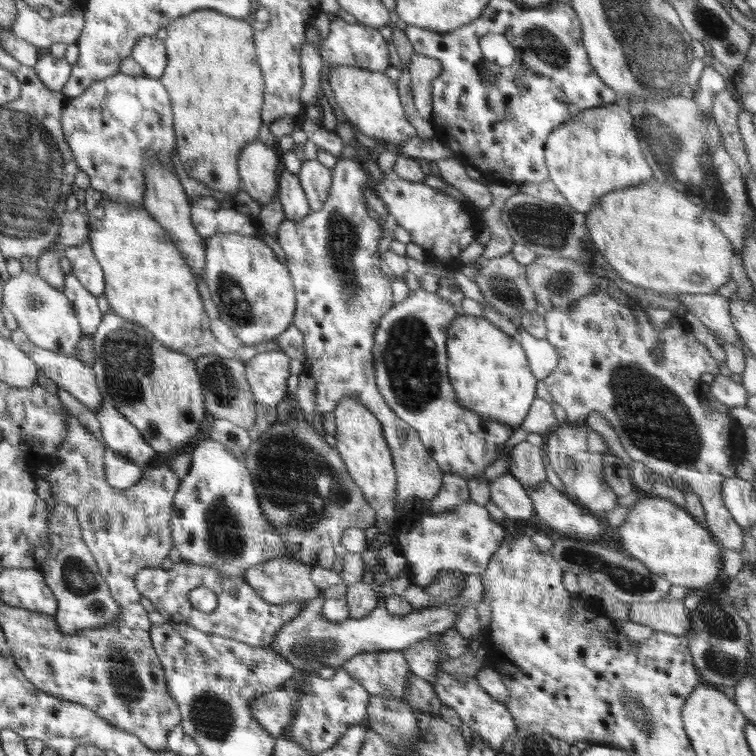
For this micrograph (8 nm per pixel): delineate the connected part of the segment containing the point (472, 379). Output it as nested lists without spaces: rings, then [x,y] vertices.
[[[458,315],[455,320],[452,320],[448,328],[445,344],[448,358],[447,373],[450,377],[450,383],[454,387],[458,405],[476,411],[489,420],[506,424],[513,431],[520,428],[532,402],[537,397],[537,380],[530,371],[525,351],[520,346],[519,341],[502,332],[500,328],[485,318]]]

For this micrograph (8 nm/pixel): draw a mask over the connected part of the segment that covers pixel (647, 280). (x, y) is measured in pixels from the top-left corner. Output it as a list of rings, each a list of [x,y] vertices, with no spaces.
[[[653,176],[640,185],[604,194],[586,215],[592,242],[609,267],[629,284],[668,294],[676,301],[682,294],[716,294],[731,279],[734,252],[728,237],[685,193]]]

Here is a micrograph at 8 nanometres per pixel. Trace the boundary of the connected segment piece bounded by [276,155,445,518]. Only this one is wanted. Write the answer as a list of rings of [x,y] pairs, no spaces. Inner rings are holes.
[[[337,157],[337,163],[332,171],[331,189],[322,208],[311,212],[298,222],[282,221],[277,241],[284,250],[286,266],[292,280],[296,303],[293,324],[304,337],[306,347],[305,373],[316,381],[315,408],[323,414],[333,412],[339,400],[344,397],[354,397],[368,407],[382,424],[383,436],[392,453],[394,470],[397,478],[396,497],[400,508],[396,509],[394,518],[399,512],[406,510],[405,502],[409,496],[432,500],[442,488],[442,476],[445,473],[434,460],[426,447],[421,443],[418,432],[410,424],[396,416],[376,386],[374,356],[372,353],[377,329],[384,314],[394,306],[390,280],[380,270],[381,258],[378,254],[378,242],[382,236],[380,219],[375,220],[368,215],[368,204],[364,190],[373,187],[368,183],[367,169],[359,159],[352,157]]]

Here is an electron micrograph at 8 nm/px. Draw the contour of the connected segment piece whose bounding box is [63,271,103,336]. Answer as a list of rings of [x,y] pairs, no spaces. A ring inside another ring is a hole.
[[[72,271],[64,275],[63,294],[71,301],[77,313],[83,335],[93,336],[103,318],[97,304],[97,297],[82,286]]]

